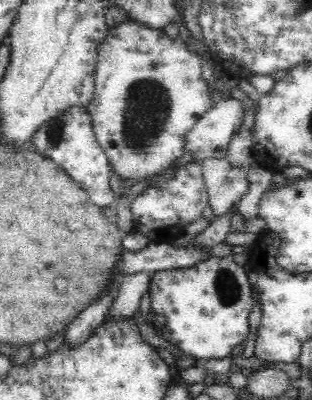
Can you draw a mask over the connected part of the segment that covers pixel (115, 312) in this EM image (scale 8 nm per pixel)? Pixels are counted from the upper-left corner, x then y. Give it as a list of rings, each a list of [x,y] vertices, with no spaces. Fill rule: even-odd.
[[[134,273],[121,280],[118,295],[110,307],[106,321],[111,318],[135,317],[140,299],[149,292],[150,276],[149,273]]]

